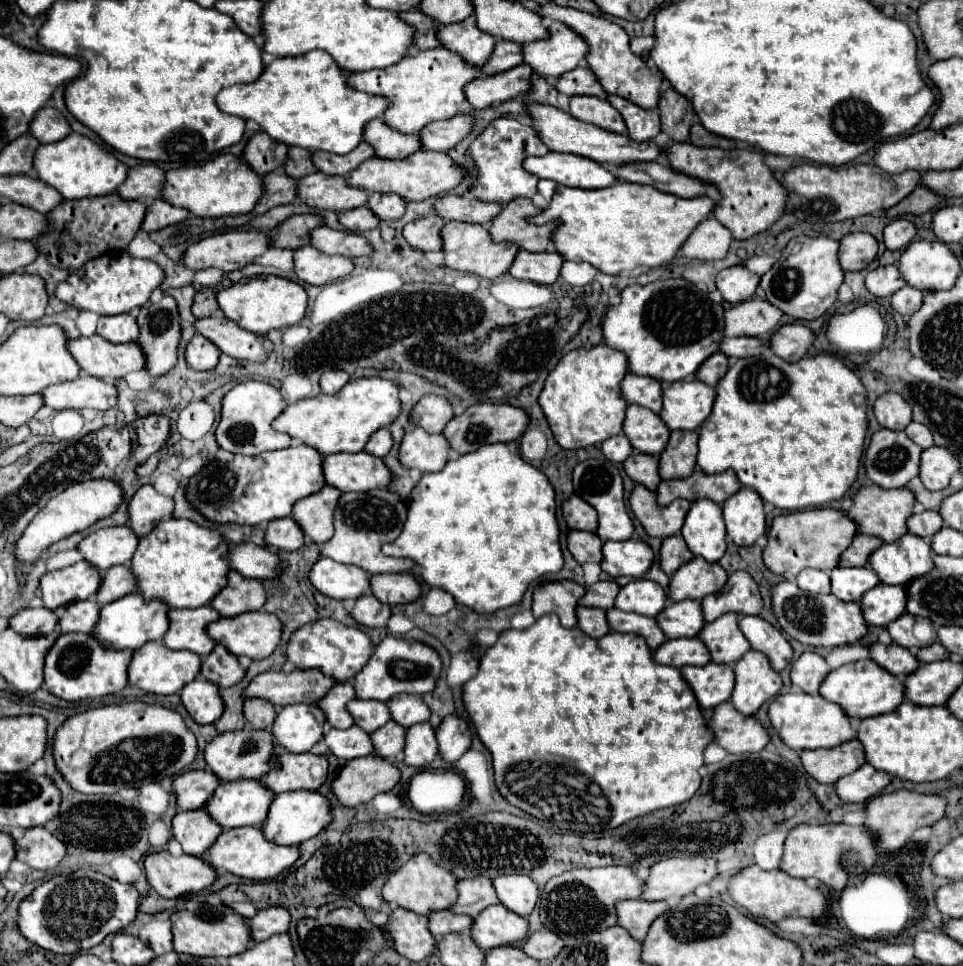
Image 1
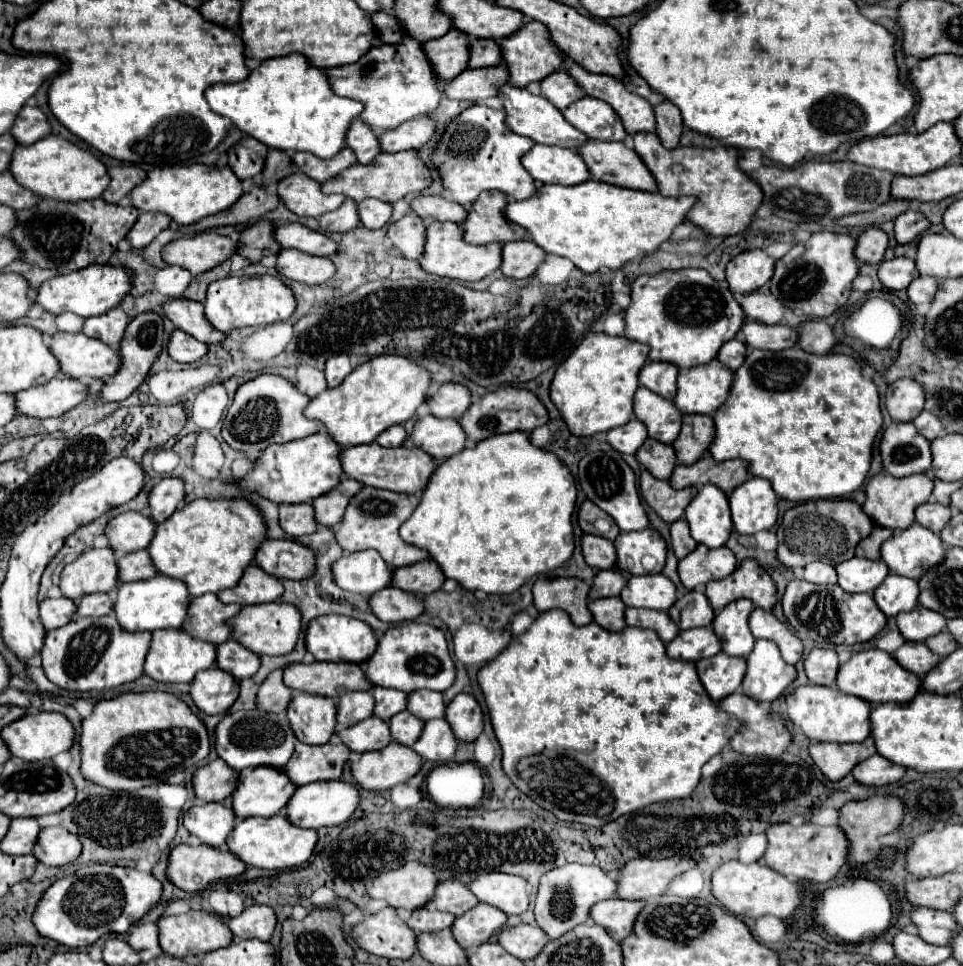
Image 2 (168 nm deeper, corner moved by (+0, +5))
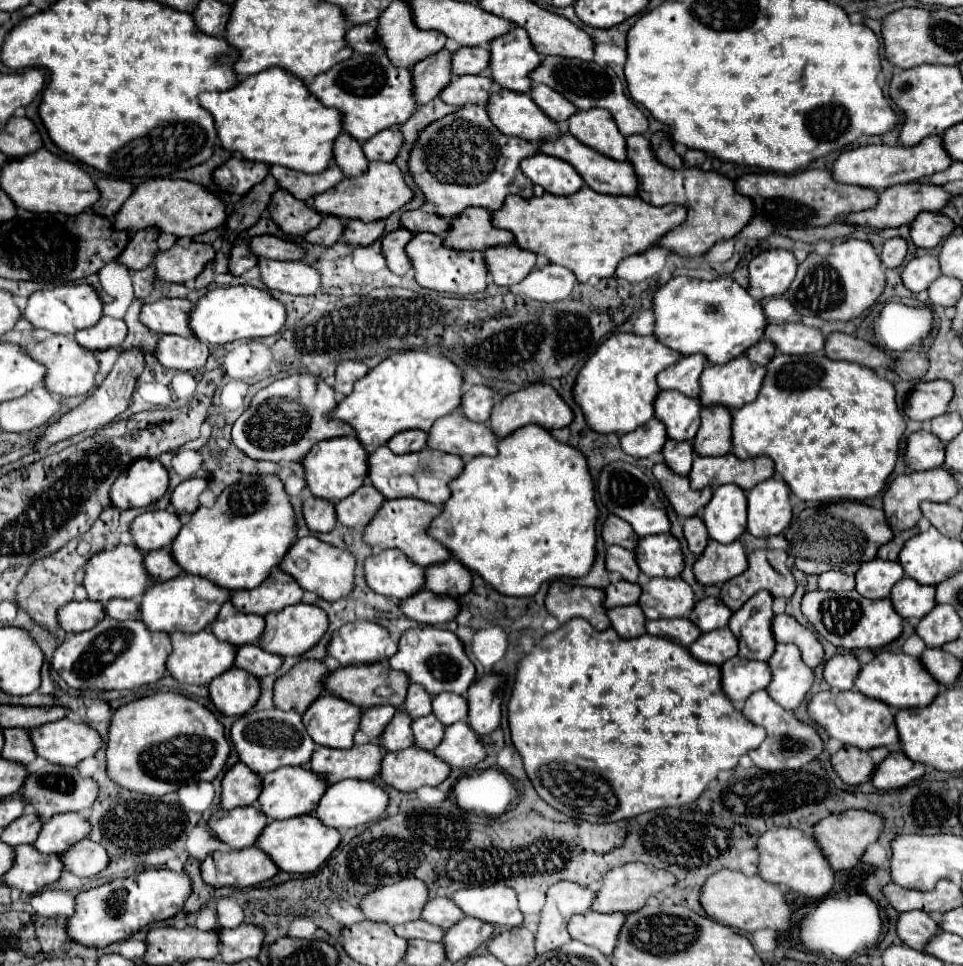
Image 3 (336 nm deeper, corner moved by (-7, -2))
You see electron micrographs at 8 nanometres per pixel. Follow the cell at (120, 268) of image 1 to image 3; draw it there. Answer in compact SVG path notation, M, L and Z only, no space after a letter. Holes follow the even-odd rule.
M70 284L58 286L54 290L38 290L28 298L28 306L22 312L22 318L28 320L34 328L48 330L52 334L74 336L78 330L88 328L102 318L102 300L88 284Z

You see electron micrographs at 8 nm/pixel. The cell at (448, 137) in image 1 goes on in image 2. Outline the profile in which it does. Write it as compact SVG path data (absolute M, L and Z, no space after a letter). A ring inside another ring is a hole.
M417 117L413 121L405 121L401 129L391 129L379 137L383 151L397 153L407 149L419 149L435 137L435 121L431 117Z

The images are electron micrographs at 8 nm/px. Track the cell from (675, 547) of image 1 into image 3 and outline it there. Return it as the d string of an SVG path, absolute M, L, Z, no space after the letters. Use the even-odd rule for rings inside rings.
M692 516L684 522L684 536L688 540L688 548L694 556L700 556L708 544L708 532L704 520L700 516Z

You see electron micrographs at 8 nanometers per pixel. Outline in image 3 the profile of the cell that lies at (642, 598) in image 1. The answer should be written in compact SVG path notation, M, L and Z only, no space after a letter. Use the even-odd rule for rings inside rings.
M652 578L642 586L640 608L648 620L682 618L694 608L694 590L682 578Z

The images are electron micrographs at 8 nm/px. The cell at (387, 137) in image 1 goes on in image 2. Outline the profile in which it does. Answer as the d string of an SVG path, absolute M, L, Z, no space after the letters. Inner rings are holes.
M355 119L347 131L347 147L351 147L357 153L359 163L371 163L383 149L379 143L379 135L371 131L369 125L365 125L361 119Z

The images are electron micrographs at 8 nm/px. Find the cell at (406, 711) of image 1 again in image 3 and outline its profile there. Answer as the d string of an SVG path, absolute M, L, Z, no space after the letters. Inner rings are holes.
M452 692L438 694L438 696L434 696L432 706L434 706L436 718L444 726L450 726L454 722L460 722L460 720L468 718L468 702L460 694L452 694Z

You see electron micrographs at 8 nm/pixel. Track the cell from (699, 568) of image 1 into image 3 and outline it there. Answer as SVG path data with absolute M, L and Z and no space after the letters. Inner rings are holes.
M710 540L706 546L706 552L696 560L694 574L700 584L724 584L732 576L738 576L748 568L746 552L740 544L740 540L734 540L732 544L720 544L716 540Z

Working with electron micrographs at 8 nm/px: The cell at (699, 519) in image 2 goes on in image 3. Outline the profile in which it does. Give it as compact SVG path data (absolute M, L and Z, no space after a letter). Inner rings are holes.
M736 484L716 488L702 518L712 540L720 544L738 540L746 530L746 494Z

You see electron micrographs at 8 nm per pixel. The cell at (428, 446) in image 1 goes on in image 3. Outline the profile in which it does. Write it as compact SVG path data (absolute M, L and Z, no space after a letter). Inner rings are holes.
M460 410L436 420L428 438L430 448L462 456L464 460L480 454L496 456L496 442L498 436L488 424L472 422Z

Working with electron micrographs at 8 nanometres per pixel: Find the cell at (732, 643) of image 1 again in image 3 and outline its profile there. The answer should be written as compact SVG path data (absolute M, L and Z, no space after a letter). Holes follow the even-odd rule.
M768 590L756 592L740 610L730 618L728 628L740 642L740 654L752 660L768 662L776 640L772 634L772 594Z

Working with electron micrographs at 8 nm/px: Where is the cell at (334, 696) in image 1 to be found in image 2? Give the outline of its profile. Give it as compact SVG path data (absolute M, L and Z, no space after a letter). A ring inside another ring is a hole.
M349 691L337 701L336 734L373 715L373 695L369 691Z

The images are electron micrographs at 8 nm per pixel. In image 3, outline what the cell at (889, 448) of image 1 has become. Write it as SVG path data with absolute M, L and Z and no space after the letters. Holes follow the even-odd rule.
M920 430L910 434L906 448L906 464L910 470L932 470L944 464L946 446L932 432Z

